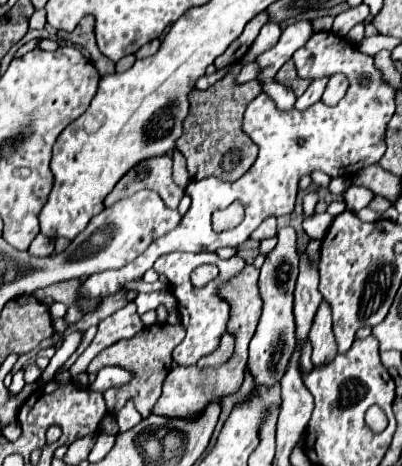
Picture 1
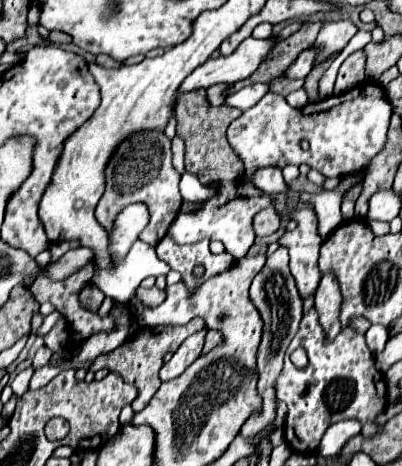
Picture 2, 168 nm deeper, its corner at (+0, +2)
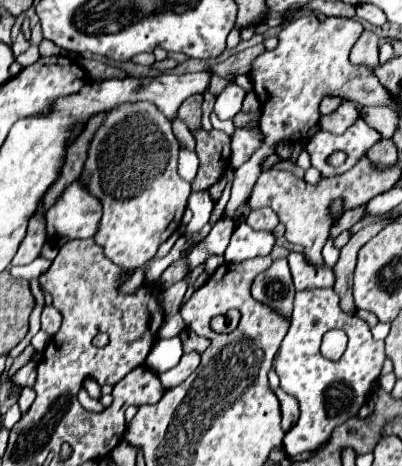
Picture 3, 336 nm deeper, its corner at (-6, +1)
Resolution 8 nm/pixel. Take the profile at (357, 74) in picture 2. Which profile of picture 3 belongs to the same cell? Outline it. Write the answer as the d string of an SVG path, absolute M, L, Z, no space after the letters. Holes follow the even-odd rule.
M364 30L350 52L350 62L374 68L378 64L378 34Z

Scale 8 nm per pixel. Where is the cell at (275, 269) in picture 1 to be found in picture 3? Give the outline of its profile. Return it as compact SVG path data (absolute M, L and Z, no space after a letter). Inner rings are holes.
M286 258L274 260L268 270L260 272L258 278L254 278L250 292L252 296L256 296L258 302L272 306L276 312L284 316L290 316L294 308L296 288L292 284L288 260Z

